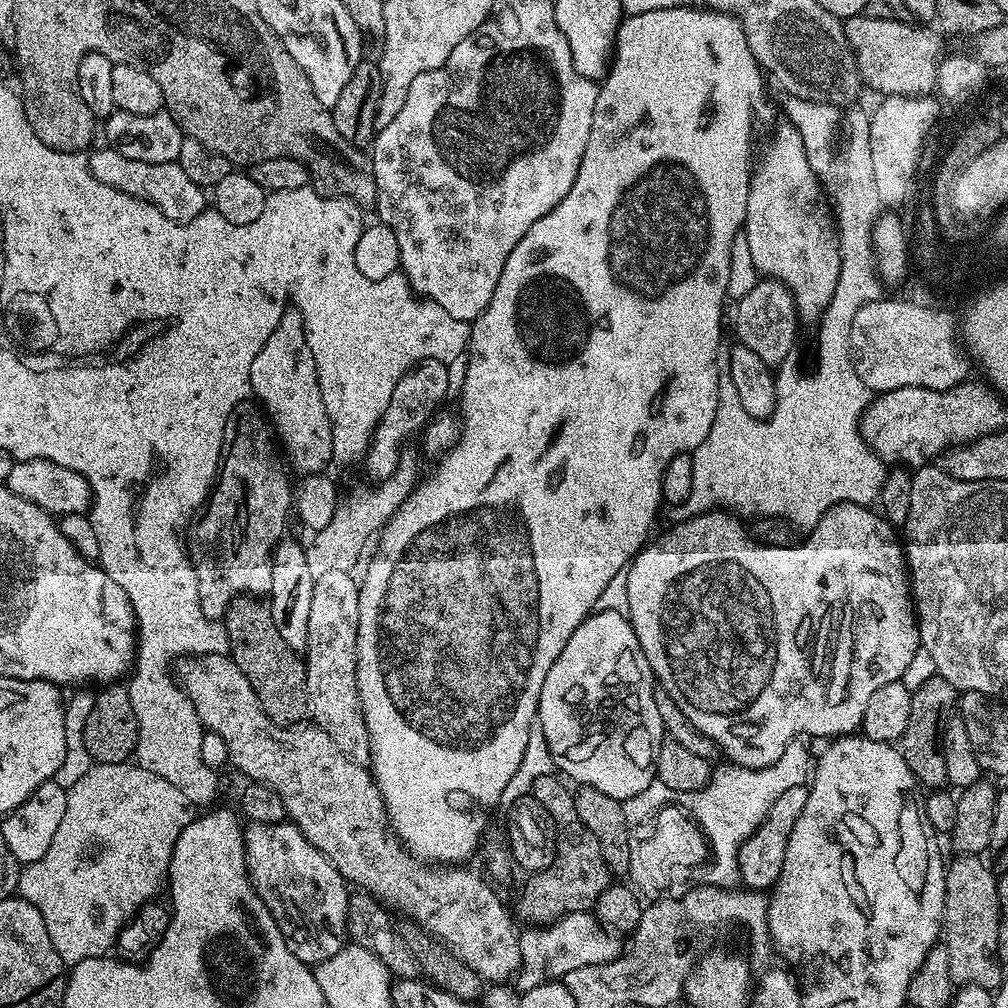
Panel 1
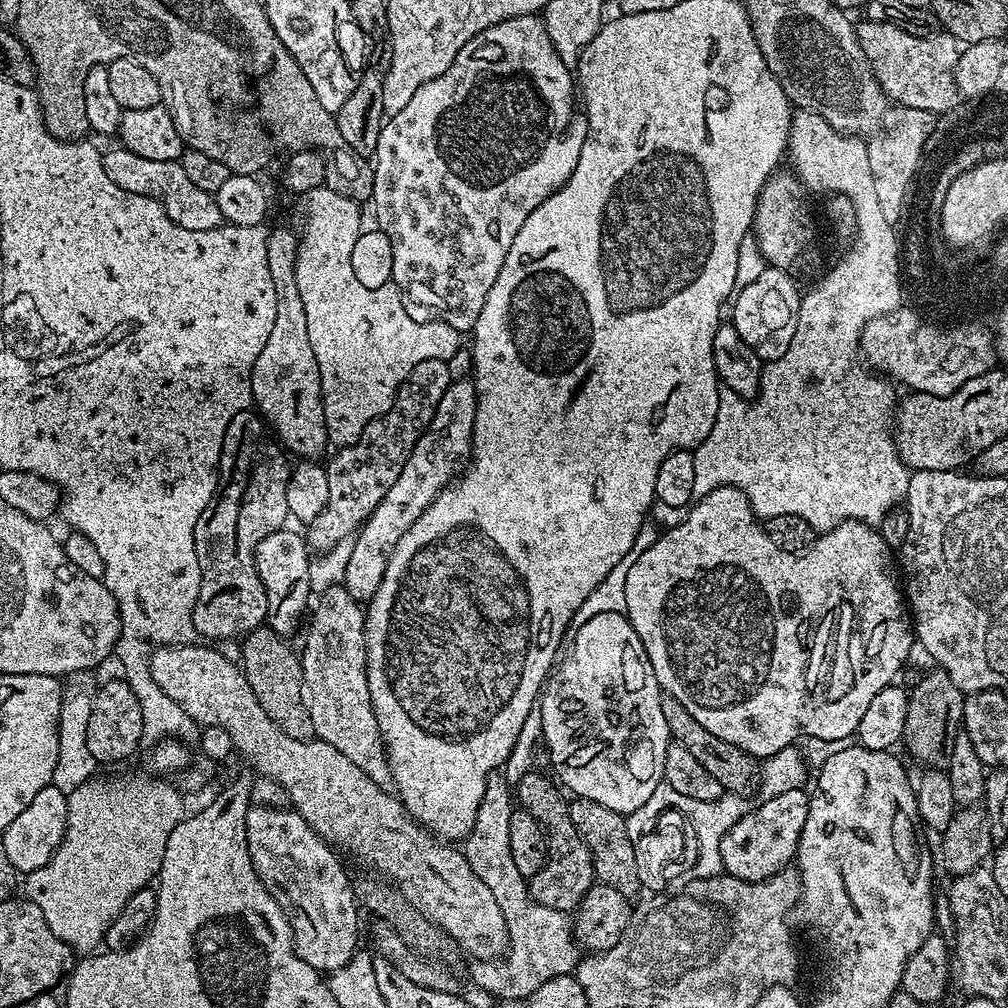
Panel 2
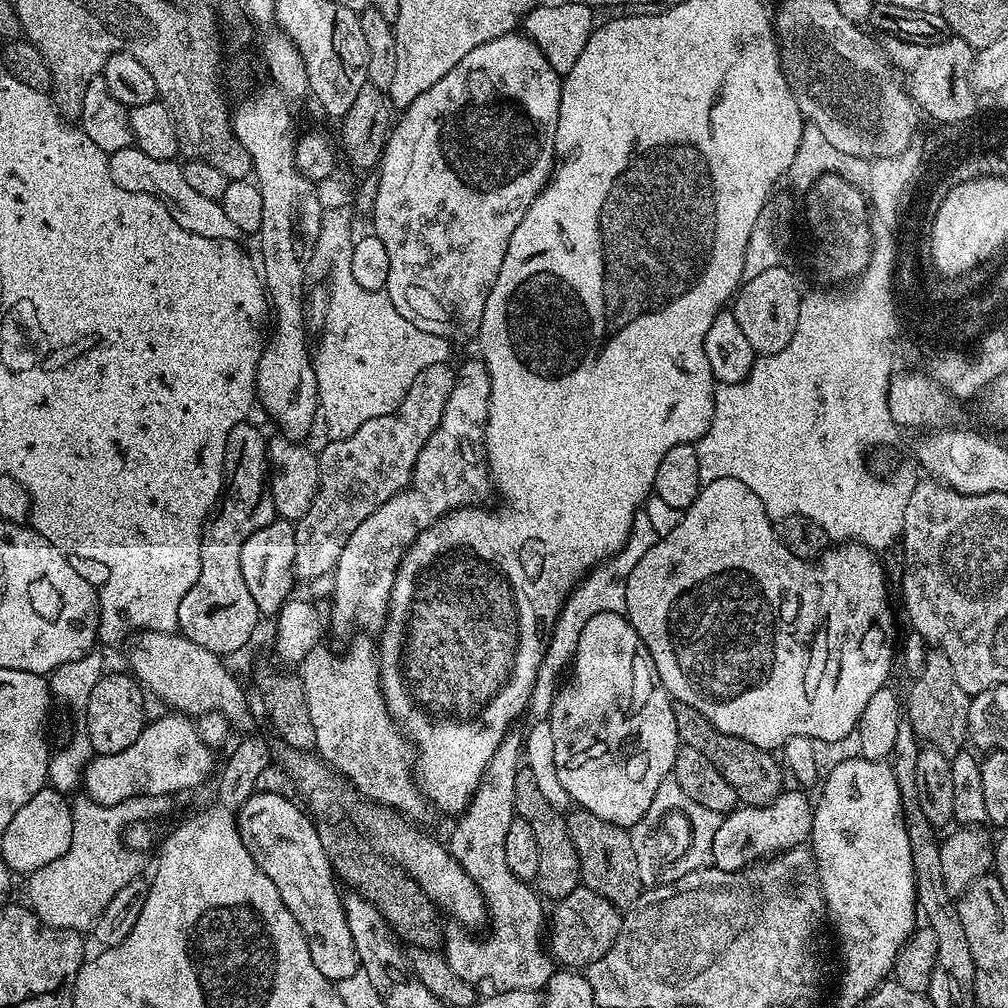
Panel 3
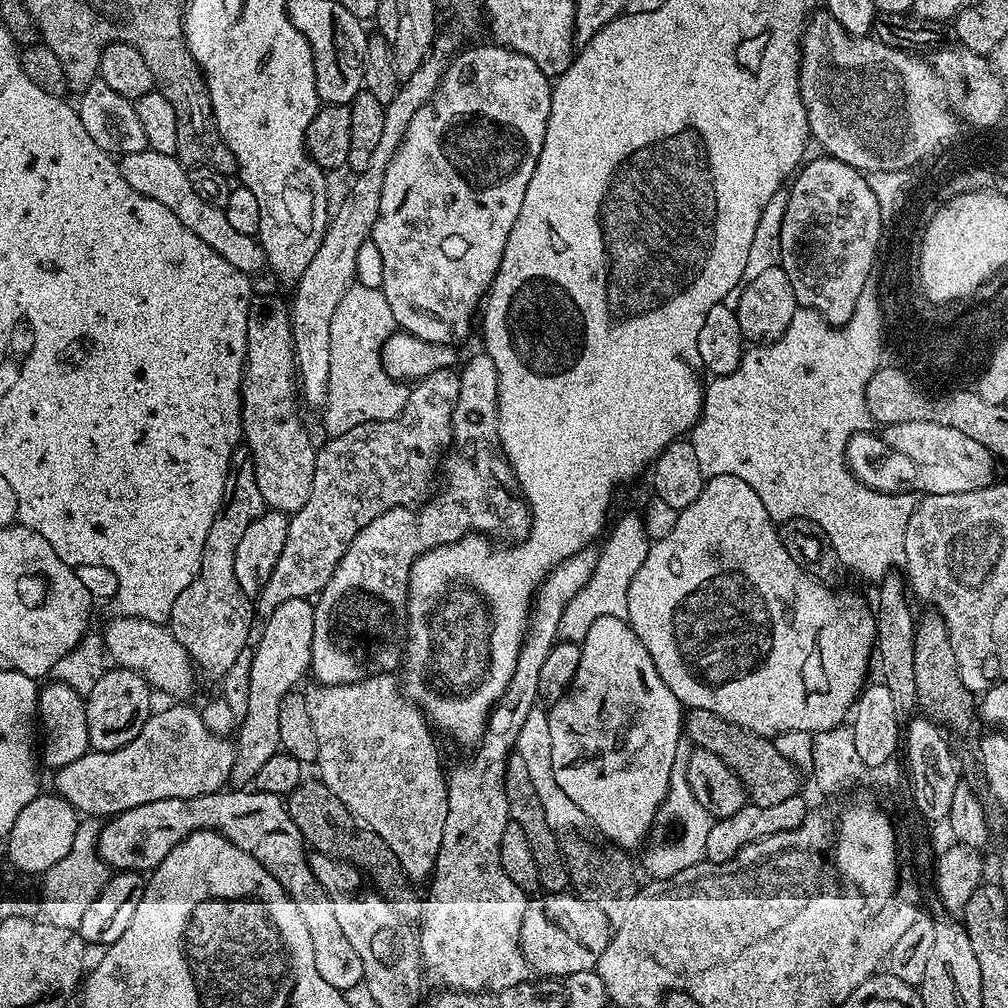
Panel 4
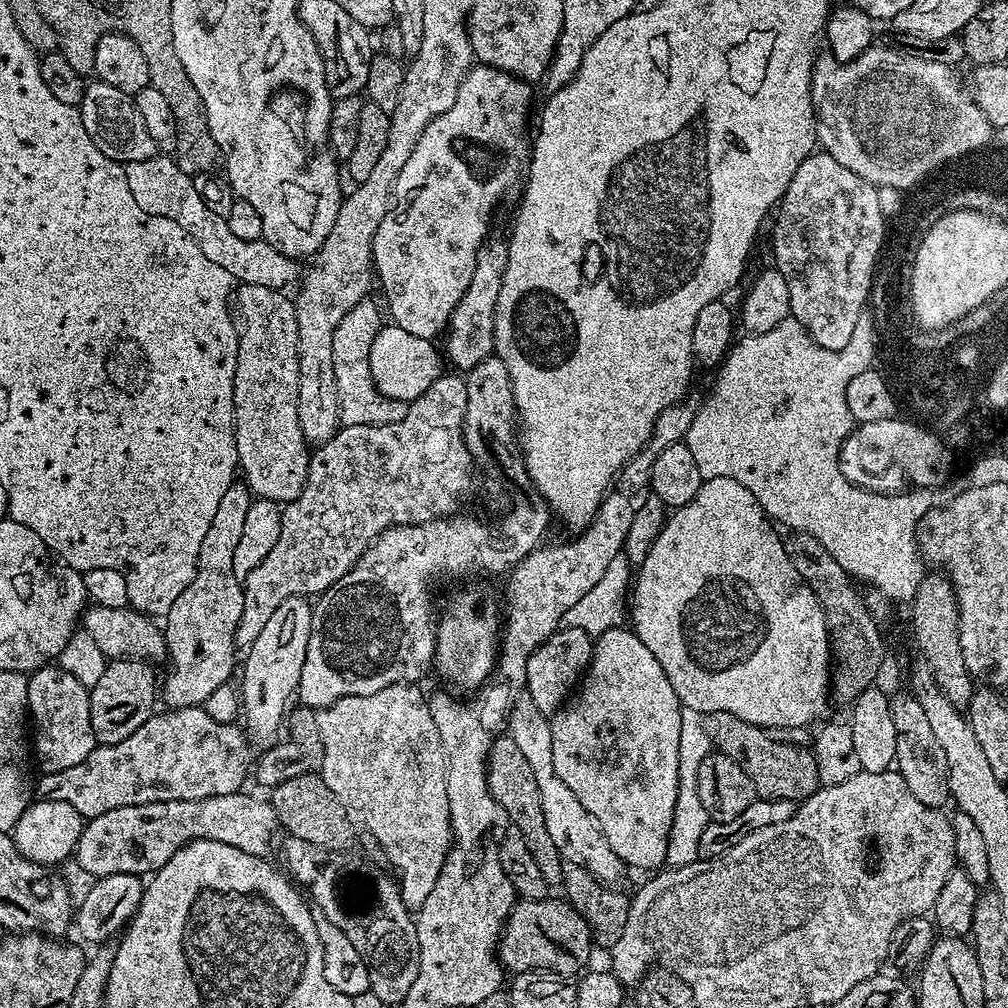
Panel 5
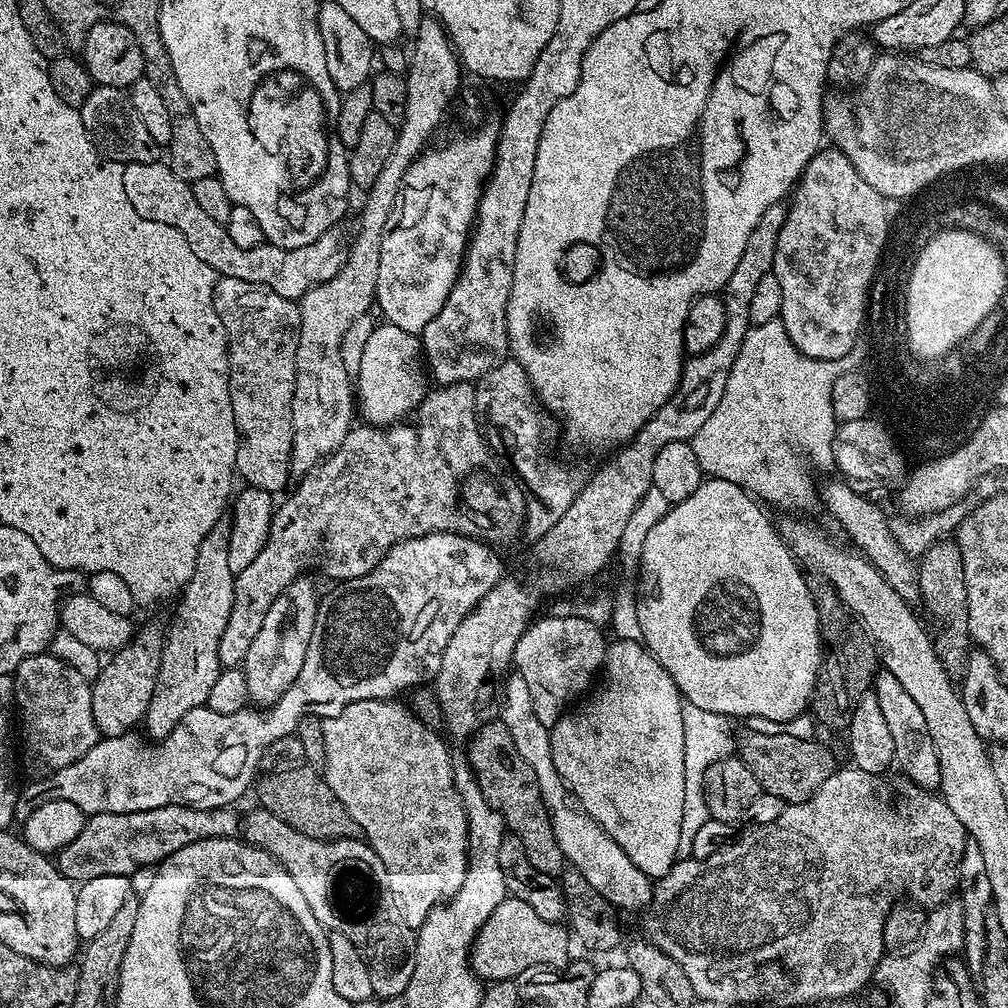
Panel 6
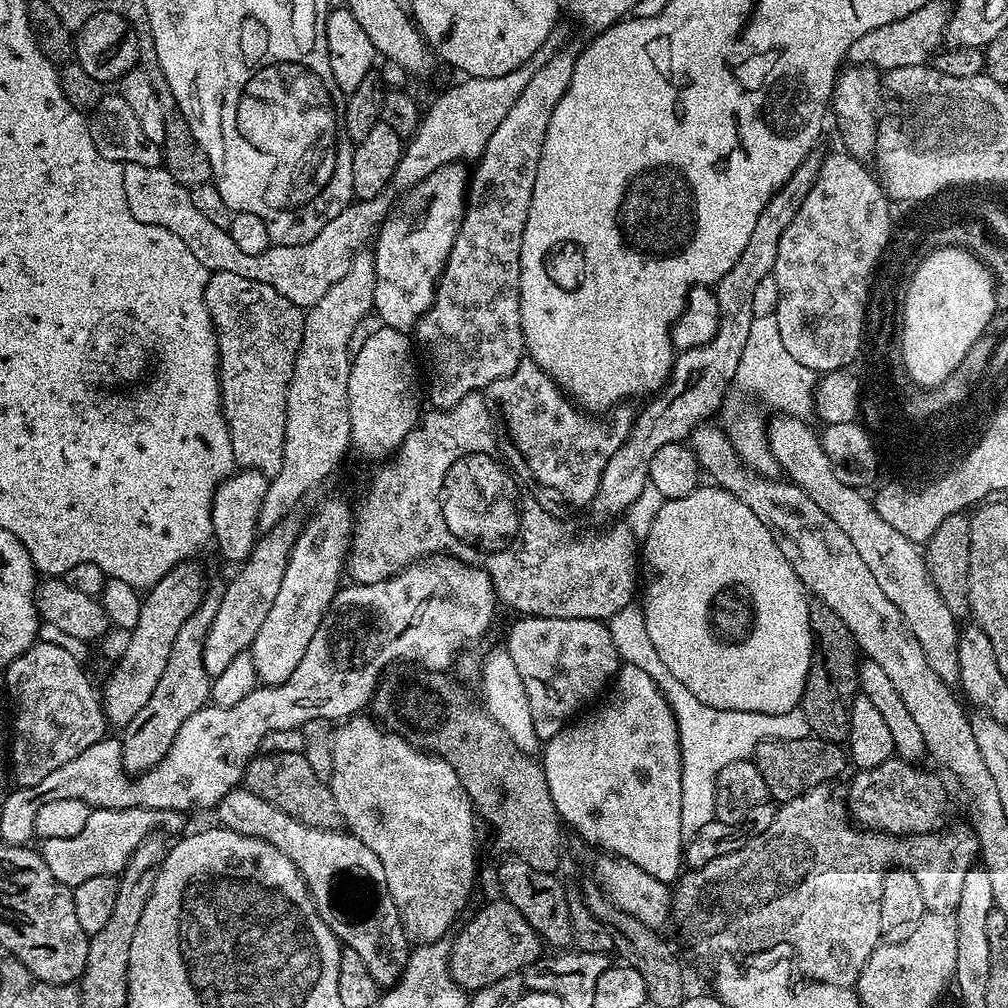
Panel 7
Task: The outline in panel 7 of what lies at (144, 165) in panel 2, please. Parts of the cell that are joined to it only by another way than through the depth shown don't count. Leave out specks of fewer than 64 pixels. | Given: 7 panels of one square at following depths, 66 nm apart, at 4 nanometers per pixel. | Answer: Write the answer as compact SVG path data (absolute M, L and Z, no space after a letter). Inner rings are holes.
M136 164L124 165L122 190L126 190L126 206L130 206L130 214L134 214L134 218L138 218L138 222L148 224L152 228L165 228L170 230L170 234L182 238L182 242L186 242L186 246L190 246L190 254L194 254L194 258L198 258L198 262L202 262L202 266L206 266L209 273L239 274L241 278L262 282L266 286L278 290L278 294L282 294L282 298L290 298L290 302L294 302L294 306L305 310L313 308L318 302L318 298L322 298L322 294L326 294L326 290L330 290L330 286L334 286L334 282L338 282L338 278L342 278L346 274L346 270L350 270L357 254L365 251L367 244L364 243L368 239L369 243L377 235L378 229L390 216L390 211L388 212L389 197L387 195L379 196L373 200L356 200L347 204L342 210L342 214L338 214L338 218L334 218L334 222L326 222L326 226L322 226L322 230L318 230L318 234L314 234L314 238L310 238L310 242L278 244L267 248L262 254L246 254L243 250L238 250L238 245L234 243L234 238L230 238L226 228L214 226L214 222L209 222L200 213L198 206L194 206L191 191L185 188L183 184L179 184L170 175L167 167L151 168Z

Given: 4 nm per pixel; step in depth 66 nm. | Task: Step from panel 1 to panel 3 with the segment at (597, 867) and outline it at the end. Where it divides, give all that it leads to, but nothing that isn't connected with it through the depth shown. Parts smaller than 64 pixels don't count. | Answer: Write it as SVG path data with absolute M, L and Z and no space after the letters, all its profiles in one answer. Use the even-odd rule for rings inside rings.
M527 766L517 771L512 807L515 815L530 825L538 842L538 874L534 881L537 893L544 898L549 896L552 902L568 896L580 884L580 859L574 850L574 842L570 842L567 819L552 808L550 802L546 802L542 790L538 790L538 782L534 782L534 774L530 774Z

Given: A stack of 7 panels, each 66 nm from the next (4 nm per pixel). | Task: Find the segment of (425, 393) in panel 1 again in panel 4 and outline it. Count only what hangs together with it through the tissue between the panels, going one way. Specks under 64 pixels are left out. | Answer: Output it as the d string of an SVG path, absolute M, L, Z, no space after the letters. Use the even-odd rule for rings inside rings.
M452 368L434 370L411 385L406 406L394 418L346 430L346 434L325 439L325 444L321 443L317 447L314 486L310 486L310 498L306 498L306 506L302 506L302 510L291 513L286 528L285 546L277 555L277 564L269 580L254 600L255 611L259 615L261 612L261 617L266 618L287 600L308 600L315 597L330 582L350 542L354 542L356 535L366 526L370 526L374 518L392 511L393 508L419 505L429 495L428 487L432 484L432 475L435 472L437 475L442 457L452 442L452 419L454 406L458 406L459 385L459 371Z

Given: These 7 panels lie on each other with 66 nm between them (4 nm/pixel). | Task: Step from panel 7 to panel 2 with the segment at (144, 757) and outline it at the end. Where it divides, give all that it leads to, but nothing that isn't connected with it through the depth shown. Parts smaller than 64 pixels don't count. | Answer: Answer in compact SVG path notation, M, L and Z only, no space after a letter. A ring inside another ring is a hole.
M275 439L262 444L250 444L250 450L226 450L226 458L246 462L248 466L244 466L244 470L238 470L238 464L226 464L228 477L219 481L218 491L212 503L208 505L208 511L200 516L200 525L196 528L200 599L196 600L192 607L192 621L197 637L208 642L232 642L265 623L267 600L259 574L256 573L255 548L262 538L285 527L290 520L286 506L286 486L290 475L289 457Z

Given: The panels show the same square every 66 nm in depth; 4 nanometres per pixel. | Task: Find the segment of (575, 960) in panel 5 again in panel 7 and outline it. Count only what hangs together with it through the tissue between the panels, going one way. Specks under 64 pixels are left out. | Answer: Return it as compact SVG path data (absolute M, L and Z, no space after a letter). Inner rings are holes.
M497 898L490 901L485 908L478 909L472 921L457 934L456 941L451 941L448 965L452 971L452 981L469 994L478 992L502 978L515 976L521 970L537 963L541 959L540 948L542 949L542 941L539 934L530 926L530 922L526 922L526 918L509 900Z

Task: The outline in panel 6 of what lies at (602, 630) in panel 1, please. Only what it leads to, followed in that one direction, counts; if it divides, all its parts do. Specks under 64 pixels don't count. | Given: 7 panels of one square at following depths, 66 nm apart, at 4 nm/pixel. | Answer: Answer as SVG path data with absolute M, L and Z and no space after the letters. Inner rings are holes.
M617 639L615 642L609 643L608 657L604 660L602 679L599 684L595 691L587 697L588 704L581 703L579 705L581 708L577 716L574 714L575 711L569 710L550 729L554 766L567 784L568 791L574 797L575 803L584 809L584 813L590 818L594 818L594 822L598 822L598 826L602 826L602 830L606 830L606 834L610 834L610 838L614 838L614 842L618 842L618 846L622 846L622 850L626 850L630 862L634 862L634 866L638 866L638 870L645 872L649 878L659 878L665 876L676 865L677 859L681 855L682 802L686 798L686 754L684 753L684 731L682 730L682 710L685 701L681 697L674 678L670 678L668 671L648 653L648 649L635 640Z

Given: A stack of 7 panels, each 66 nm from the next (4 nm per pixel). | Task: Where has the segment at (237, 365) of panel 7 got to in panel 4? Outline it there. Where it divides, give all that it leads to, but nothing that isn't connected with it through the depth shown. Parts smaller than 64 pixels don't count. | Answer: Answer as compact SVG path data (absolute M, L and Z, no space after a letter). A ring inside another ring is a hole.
M272 296L251 301L244 362L244 377L240 383L242 440L252 457L254 478L265 505L273 512L291 514L302 510L302 506L306 506L306 498L310 498L317 445L312 444L296 413L296 352L292 348L290 308L285 301L283 304Z

